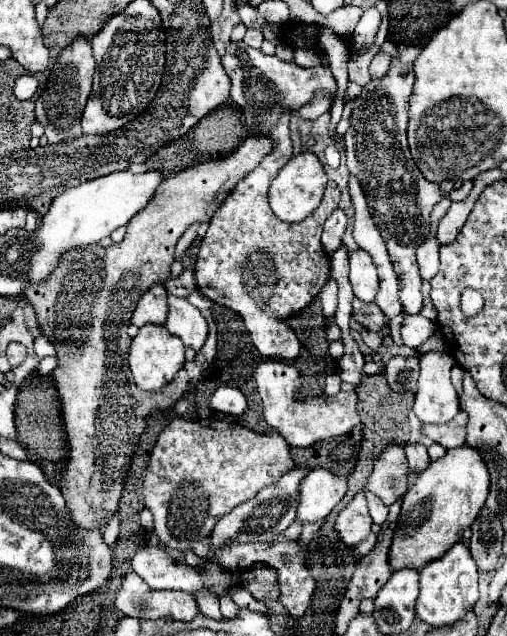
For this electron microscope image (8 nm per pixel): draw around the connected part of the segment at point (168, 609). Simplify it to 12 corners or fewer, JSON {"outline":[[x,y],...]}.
{"outline":[[129,572],[115,606],[125,616],[191,620],[189,592],[153,590]]}

